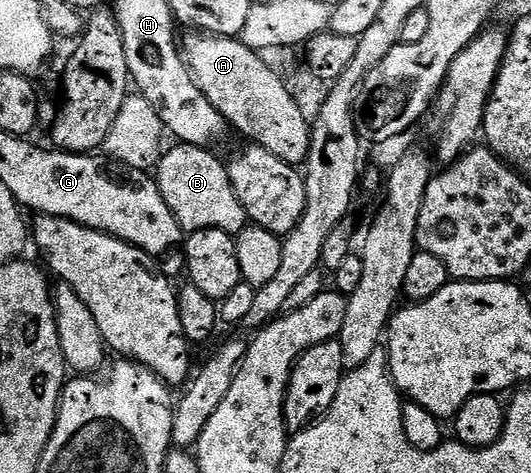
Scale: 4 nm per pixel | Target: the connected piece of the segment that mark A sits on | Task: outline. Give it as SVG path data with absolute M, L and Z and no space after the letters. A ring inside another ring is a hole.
M189 33L183 39L183 58L189 66L193 80L203 89L207 101L219 109L230 128L233 127L241 135L246 135L246 140L252 141L256 146L267 149L267 153L275 153L284 163L294 165L304 164L309 156L309 133L311 124L303 119L302 110L295 103L294 98L287 93L287 83L273 67L264 63L258 52L248 48L240 38L227 35L206 35L204 33Z

